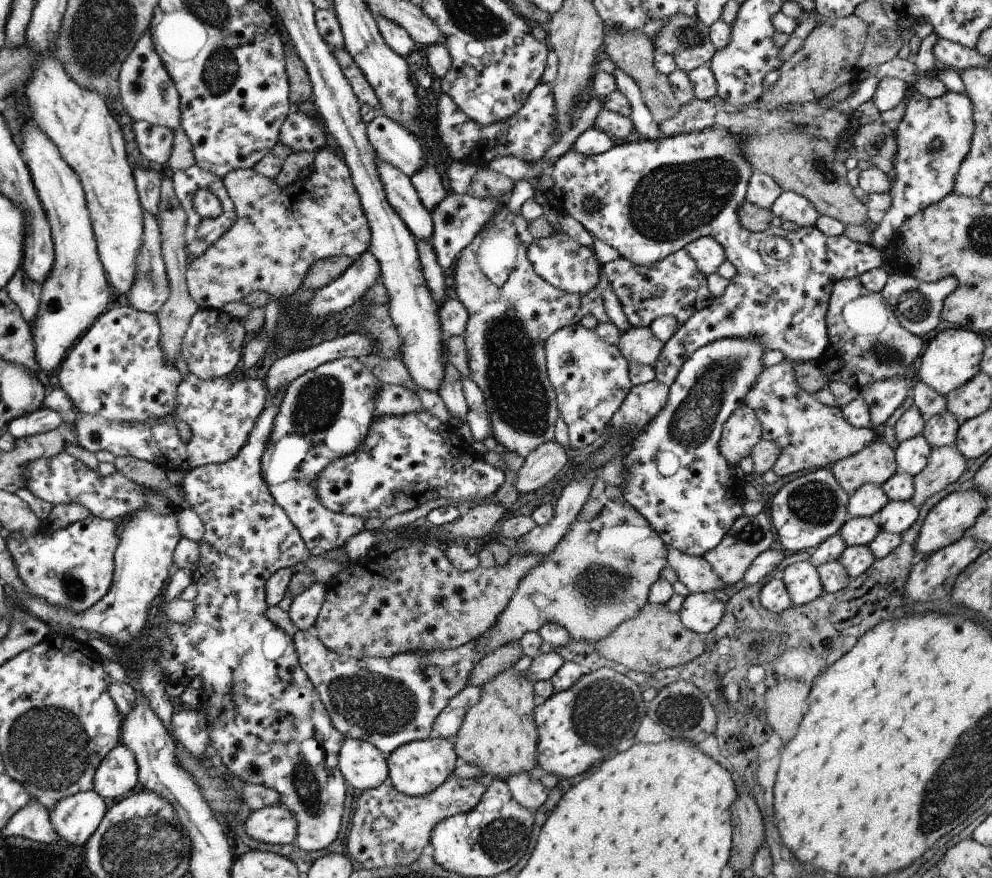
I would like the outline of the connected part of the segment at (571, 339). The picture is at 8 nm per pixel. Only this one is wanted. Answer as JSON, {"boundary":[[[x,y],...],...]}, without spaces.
{"boundary":[[[580,323],[558,328],[544,342],[544,350],[547,375],[556,393],[559,418],[567,424],[570,448],[580,450],[602,434],[631,391],[634,384],[629,377],[629,362],[616,345],[604,342],[595,329]]]}

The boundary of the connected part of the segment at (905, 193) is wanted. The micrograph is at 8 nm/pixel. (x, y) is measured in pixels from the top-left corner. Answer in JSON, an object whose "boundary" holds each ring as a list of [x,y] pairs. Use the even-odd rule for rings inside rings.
{"boundary":[[[914,88],[911,97],[905,102],[900,122],[890,128],[897,142],[893,160],[894,176],[888,192],[891,205],[871,234],[873,247],[886,251],[886,248],[891,246],[894,231],[898,230],[907,218],[953,191],[960,165],[971,147],[975,129],[973,112],[973,102],[966,93],[946,91],[940,96],[928,98]],[[935,139],[941,140],[937,149],[933,149]]]}

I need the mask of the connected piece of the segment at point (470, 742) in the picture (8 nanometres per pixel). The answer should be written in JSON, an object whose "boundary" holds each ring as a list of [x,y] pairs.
{"boundary":[[[512,668],[501,672],[482,686],[482,698],[466,713],[457,732],[456,743],[453,744],[454,752],[460,760],[476,766],[484,775],[490,774],[499,781],[518,773],[532,772],[533,775],[542,773],[537,764],[539,736],[533,715],[536,706],[533,684],[527,678],[520,677],[519,673],[516,674]]]}

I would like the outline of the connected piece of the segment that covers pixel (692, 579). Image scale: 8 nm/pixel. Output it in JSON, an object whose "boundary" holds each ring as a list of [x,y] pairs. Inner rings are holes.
{"boundary":[[[667,549],[667,566],[674,568],[679,581],[685,584],[691,593],[709,593],[726,585],[703,556],[687,555],[676,549]]]}

